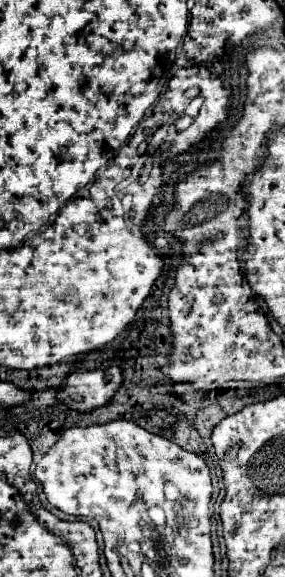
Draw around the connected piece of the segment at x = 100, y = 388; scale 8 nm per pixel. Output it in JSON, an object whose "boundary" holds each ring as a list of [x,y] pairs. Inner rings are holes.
{"boundary":[[[118,367],[74,371],[66,377],[58,399],[76,411],[92,411],[106,405],[122,385],[122,371]]]}

